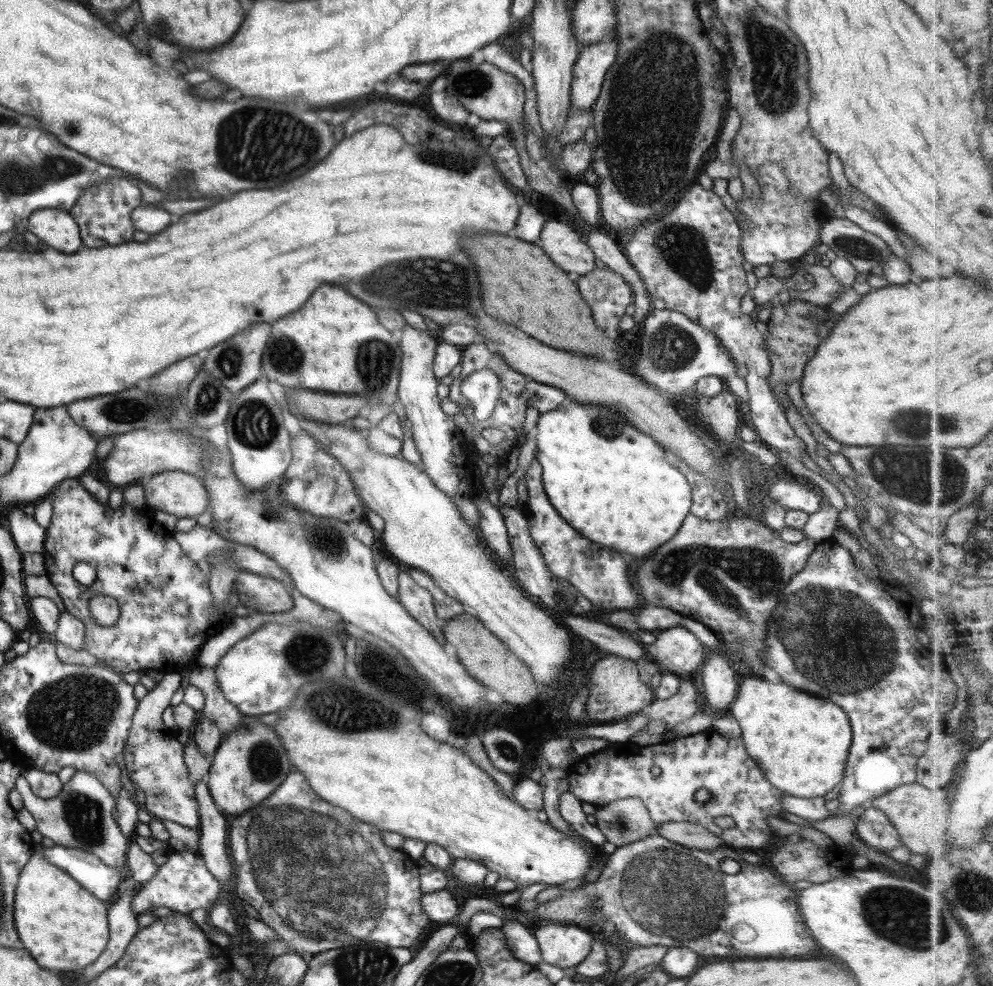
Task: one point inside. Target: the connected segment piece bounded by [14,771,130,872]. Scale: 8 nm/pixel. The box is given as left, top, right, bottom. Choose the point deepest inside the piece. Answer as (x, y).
(79, 816)

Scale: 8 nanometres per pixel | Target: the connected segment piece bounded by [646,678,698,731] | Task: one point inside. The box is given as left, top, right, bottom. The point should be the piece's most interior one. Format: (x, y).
(681, 706)

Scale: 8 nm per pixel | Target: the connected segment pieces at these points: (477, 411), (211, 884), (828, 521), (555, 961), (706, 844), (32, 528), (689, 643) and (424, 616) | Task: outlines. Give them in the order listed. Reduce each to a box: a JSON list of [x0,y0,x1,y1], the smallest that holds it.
[[457,368,500,420],[131,851,219,918],[801,495,839,543],[532,920,595,968],[655,822,726,850],[5,506,45,553],[645,627,704,676],[396,573,444,644]]

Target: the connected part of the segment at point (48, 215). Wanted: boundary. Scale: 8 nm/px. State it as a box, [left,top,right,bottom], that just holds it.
[28,209,82,254]

